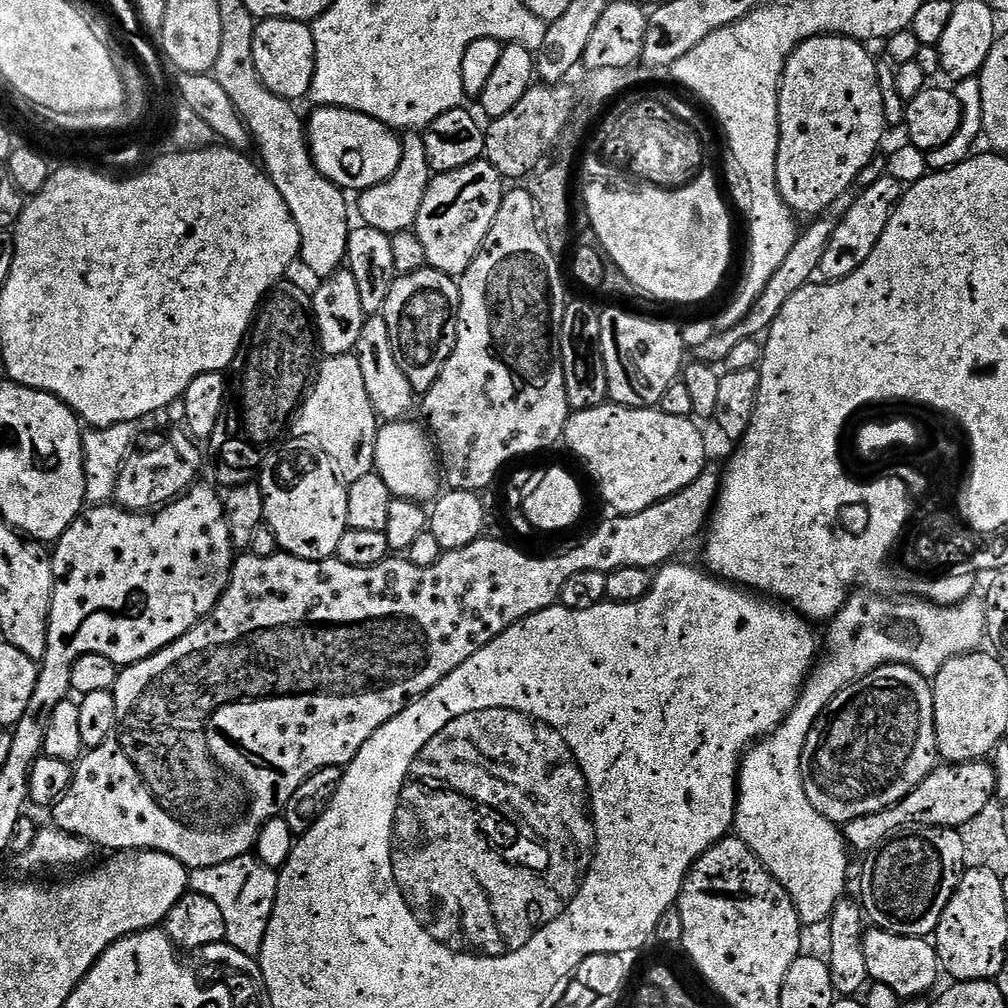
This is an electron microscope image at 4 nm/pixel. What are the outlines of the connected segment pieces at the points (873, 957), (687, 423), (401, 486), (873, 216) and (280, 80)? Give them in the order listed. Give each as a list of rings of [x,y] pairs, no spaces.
[[[874,926],[864,933],[863,954],[869,977],[875,983],[890,986],[902,1000],[927,995],[942,974],[936,947],[927,937],[894,935]]]
[[[609,402],[590,410],[572,412],[564,427],[562,440],[592,471],[593,478],[600,483],[600,492],[605,502],[613,508],[611,511],[629,516],[678,494],[703,474],[706,467],[704,436],[696,426],[697,421],[689,417],[675,417],[656,408],[627,408]]]
[[[389,421],[381,425],[375,444],[375,471],[386,482],[393,497],[428,504],[435,501],[442,490],[442,476],[437,466],[438,453],[427,431],[412,422]]]
[[[885,175],[880,181],[874,182],[872,186],[859,193],[861,196],[849,206],[848,213],[843,213],[840,224],[822,257],[819,275],[825,281],[841,280],[854,274],[858,270],[858,266],[862,266],[862,262],[866,262],[866,258],[870,258],[874,246],[878,246],[878,242],[890,222],[892,212],[900,203],[900,197],[904,195],[905,191],[904,184],[890,175]]]
[[[260,20],[254,34],[254,66],[262,82],[284,100],[300,102],[312,91],[316,47],[311,27],[302,20]]]

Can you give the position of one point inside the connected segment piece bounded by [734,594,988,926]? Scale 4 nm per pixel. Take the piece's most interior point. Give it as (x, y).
(806, 853)

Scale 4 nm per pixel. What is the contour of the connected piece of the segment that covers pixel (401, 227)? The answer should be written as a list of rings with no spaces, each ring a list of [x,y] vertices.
[[[405,135],[402,143],[404,146],[404,158],[398,166],[398,170],[386,182],[359,193],[357,200],[360,201],[357,204],[355,201],[354,204],[355,211],[356,208],[360,211],[360,216],[364,219],[361,221],[367,227],[384,232],[391,237],[400,232],[415,229],[422,200],[426,198],[428,185],[431,184],[434,175],[430,162],[426,158],[423,135]]]

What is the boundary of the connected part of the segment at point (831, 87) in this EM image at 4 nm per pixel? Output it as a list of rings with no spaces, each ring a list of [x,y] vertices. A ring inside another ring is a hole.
[[[816,36],[807,40],[792,54],[788,67],[784,69],[784,81],[780,83],[780,145],[778,146],[778,166],[776,167],[776,181],[780,187],[780,195],[788,203],[793,213],[801,217],[816,218],[827,213],[848,191],[853,190],[863,168],[867,166],[881,151],[880,143],[884,140],[886,117],[884,114],[884,98],[880,89],[881,69],[876,68],[876,60],[867,52],[865,45],[859,40],[852,40],[848,36]]]

